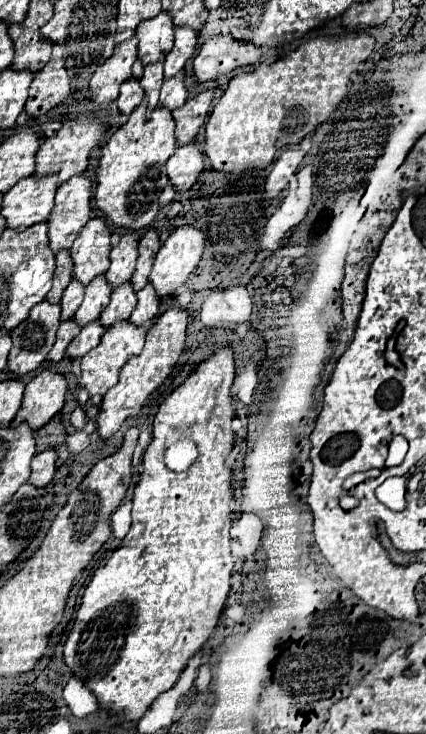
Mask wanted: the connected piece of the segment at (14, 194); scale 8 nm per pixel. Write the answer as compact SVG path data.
M56 175L44 177L24 177L20 179L6 195L2 203L2 213L8 221L8 227L26 229L34 223L46 221L56 195Z

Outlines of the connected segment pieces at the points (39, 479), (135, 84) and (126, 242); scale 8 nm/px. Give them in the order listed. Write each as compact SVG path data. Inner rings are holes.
M46 449L42 453L38 453L32 459L32 475L28 479L28 483L34 483L36 487L44 487L52 481L56 473L56 449Z
M130 77L128 81L122 83L120 87L120 95L118 95L118 109L120 113L132 113L144 99L144 91L140 87L140 79Z
M126 233L120 237L120 243L112 247L110 251L110 269L106 271L106 279L112 287L118 287L126 283L136 267L138 259L138 239L134 233Z

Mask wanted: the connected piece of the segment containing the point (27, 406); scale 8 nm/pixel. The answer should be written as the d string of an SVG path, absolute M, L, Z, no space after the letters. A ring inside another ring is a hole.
M52 365L38 373L24 391L24 401L14 417L14 425L26 421L32 429L46 425L64 405L68 391L68 379Z

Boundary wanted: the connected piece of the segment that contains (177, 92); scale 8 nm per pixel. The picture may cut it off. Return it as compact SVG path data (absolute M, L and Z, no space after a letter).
M178 73L170 79L164 79L162 93L160 93L160 105L168 109L182 107L184 101L188 99L188 91L184 87L184 73Z

